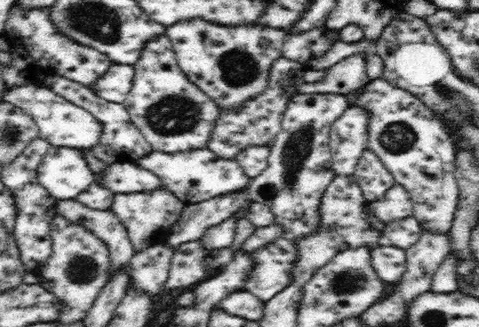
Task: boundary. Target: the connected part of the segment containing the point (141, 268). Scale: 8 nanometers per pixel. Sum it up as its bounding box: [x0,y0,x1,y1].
[129,241,174,299]

